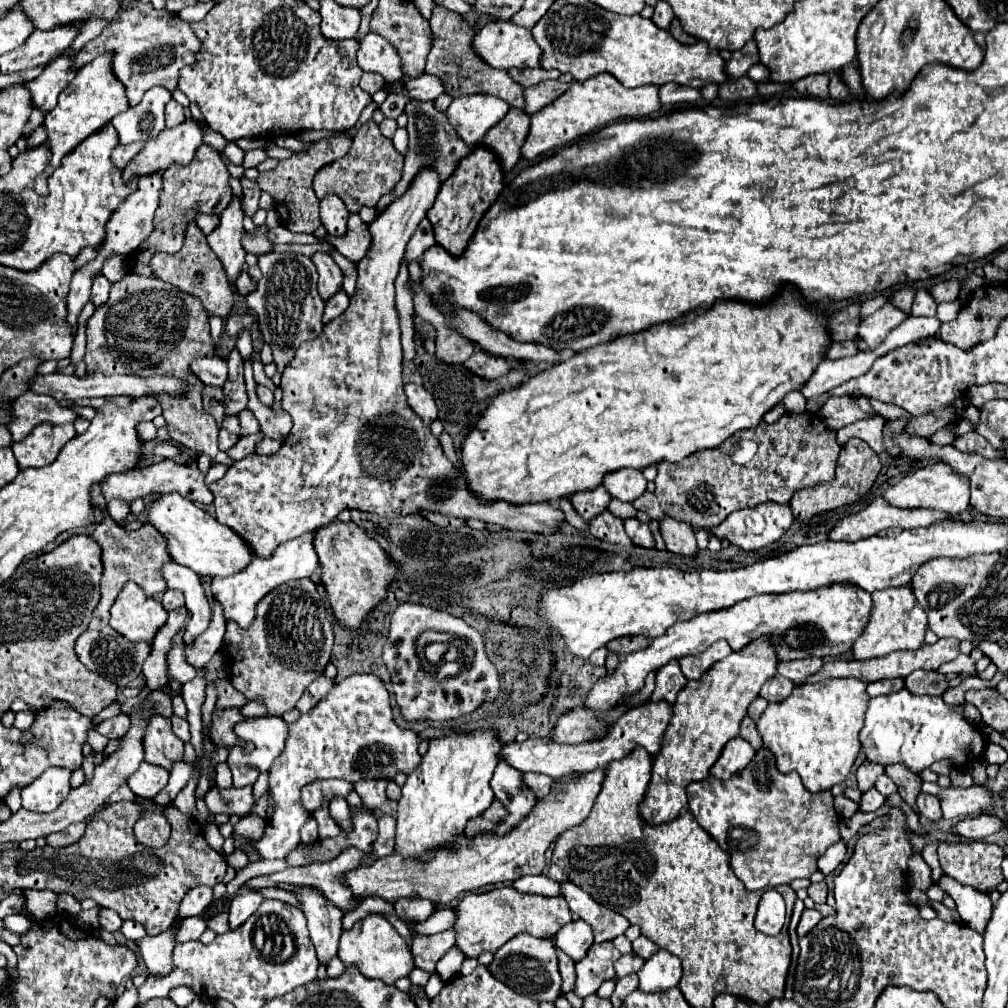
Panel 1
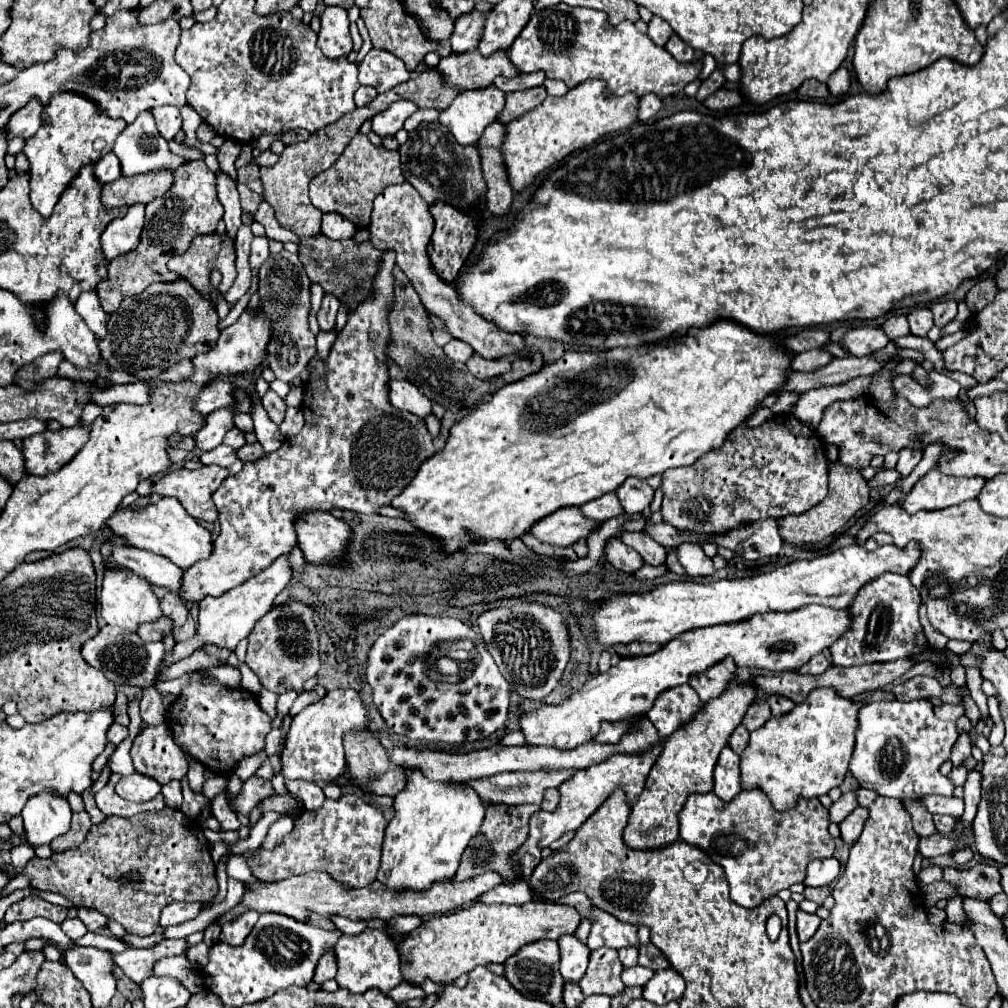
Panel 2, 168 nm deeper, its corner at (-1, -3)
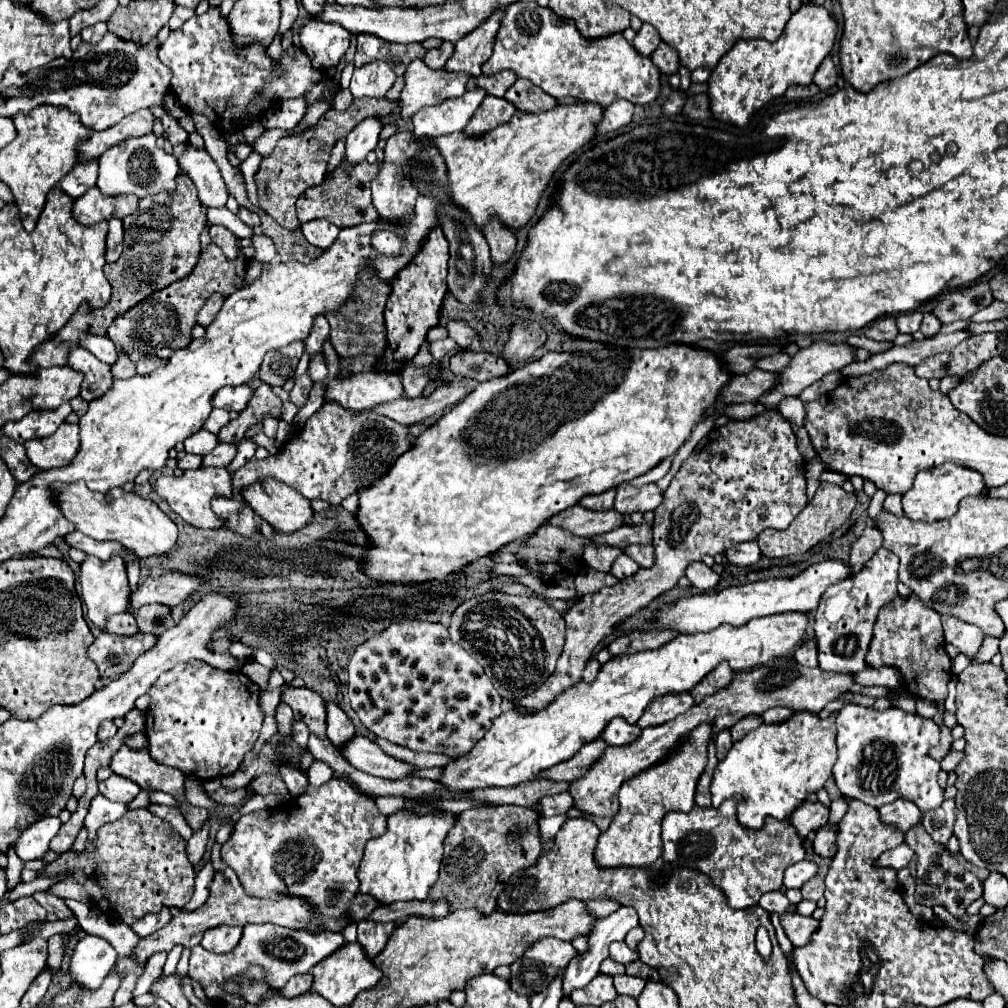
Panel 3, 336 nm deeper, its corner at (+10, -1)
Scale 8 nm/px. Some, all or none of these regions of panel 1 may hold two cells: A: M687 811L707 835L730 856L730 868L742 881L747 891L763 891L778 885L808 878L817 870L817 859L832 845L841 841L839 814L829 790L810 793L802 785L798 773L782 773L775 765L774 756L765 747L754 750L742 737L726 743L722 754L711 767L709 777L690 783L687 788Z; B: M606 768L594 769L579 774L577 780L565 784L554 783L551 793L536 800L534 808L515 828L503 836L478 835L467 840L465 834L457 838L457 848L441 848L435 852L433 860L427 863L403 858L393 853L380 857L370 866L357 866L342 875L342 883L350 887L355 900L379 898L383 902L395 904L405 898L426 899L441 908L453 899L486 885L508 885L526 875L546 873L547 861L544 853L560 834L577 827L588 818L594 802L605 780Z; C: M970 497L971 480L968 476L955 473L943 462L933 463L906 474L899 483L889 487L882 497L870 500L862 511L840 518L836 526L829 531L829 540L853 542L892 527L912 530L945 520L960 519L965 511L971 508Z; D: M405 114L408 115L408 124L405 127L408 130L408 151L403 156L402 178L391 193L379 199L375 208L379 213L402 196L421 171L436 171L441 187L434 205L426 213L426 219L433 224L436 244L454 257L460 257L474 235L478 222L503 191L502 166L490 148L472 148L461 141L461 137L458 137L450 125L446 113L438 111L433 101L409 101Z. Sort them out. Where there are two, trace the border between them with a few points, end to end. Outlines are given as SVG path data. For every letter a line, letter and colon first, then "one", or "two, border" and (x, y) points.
A: two, border (756, 751), (737, 775), (726, 780), (720, 780), (711, 774), (709, 775)
B: one
C: two, border (883, 495), (894, 506), (902, 508), (935, 508), (947, 512), (955, 518)
D: two, border (473, 148), (455, 167), (453, 173), (441, 184)

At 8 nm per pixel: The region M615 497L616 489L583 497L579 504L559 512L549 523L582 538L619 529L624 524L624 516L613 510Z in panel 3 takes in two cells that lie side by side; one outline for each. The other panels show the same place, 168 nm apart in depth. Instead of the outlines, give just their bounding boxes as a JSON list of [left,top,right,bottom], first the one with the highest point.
[[580,489,616,511],[549,504,624,538]]

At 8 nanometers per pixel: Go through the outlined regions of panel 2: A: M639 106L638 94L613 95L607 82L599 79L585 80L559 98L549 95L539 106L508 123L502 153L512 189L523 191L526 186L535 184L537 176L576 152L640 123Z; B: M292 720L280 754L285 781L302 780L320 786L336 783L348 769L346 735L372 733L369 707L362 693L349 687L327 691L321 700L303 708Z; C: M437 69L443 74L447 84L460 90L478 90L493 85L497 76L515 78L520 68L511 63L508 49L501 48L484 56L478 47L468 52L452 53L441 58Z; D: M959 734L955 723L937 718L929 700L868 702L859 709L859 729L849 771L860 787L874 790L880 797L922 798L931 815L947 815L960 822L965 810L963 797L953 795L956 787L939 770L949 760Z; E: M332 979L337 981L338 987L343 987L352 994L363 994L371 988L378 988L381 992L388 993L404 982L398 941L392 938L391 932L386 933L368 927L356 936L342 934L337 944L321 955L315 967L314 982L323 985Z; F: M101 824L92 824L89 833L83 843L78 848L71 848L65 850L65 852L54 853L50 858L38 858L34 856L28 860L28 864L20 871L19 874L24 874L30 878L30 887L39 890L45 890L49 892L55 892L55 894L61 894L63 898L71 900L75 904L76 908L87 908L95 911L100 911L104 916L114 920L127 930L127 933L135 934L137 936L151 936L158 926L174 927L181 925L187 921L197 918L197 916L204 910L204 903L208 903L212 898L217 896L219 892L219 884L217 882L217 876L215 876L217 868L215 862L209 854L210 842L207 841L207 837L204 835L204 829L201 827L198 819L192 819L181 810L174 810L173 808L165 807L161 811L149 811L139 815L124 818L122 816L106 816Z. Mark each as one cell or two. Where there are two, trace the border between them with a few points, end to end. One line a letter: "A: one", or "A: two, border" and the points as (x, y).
A: one
B: one
C: one
D: two, border (952, 795), (931, 792), (922, 799)
E: two, border (334, 947), (337, 967), (334, 978)
F: two, border (203, 903), (201, 901), (183, 900), (169, 903), (160, 912), (160, 925)

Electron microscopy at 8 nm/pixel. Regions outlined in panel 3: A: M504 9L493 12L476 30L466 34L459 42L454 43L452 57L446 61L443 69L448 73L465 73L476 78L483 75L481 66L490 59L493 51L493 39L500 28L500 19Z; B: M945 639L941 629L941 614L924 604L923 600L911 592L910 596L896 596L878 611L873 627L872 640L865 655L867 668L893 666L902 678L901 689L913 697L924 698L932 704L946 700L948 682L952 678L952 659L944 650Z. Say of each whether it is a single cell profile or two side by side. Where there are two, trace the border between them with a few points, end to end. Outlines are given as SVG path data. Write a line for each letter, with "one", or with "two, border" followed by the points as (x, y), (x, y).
A: one
B: one

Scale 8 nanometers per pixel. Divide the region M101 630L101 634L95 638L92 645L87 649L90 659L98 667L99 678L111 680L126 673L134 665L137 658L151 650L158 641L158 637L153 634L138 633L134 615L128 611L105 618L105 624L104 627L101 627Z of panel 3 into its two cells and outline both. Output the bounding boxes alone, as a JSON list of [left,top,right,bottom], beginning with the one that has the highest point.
[[101,611,138,636],[87,631,158,680]]

